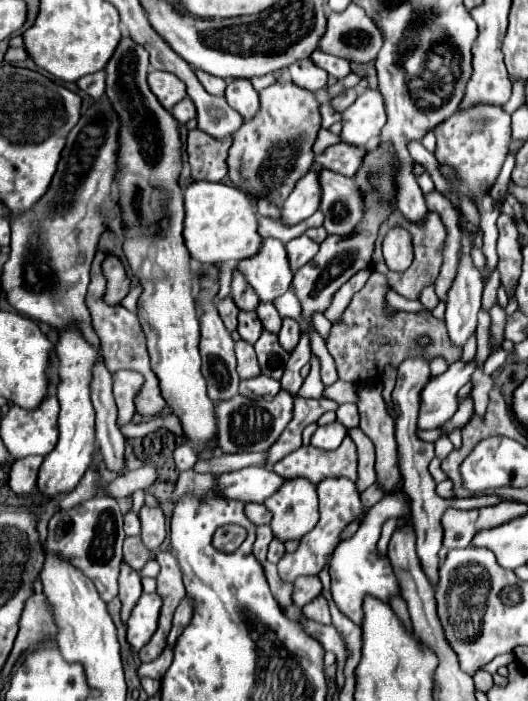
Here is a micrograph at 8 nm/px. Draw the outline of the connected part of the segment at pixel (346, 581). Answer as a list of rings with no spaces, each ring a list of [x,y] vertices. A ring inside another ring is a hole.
[[[405,492],[395,494],[395,496],[383,496],[373,508],[367,510],[359,530],[345,540],[343,544],[339,544],[333,552],[333,560],[329,566],[329,574],[331,574],[331,592],[333,592],[333,600],[339,606],[339,610],[349,616],[355,624],[361,624],[363,620],[363,596],[371,594],[383,602],[389,602],[391,594],[399,594],[399,586],[395,580],[395,574],[391,570],[391,564],[387,558],[377,554],[377,540],[381,536],[381,526],[385,520],[389,518],[399,518],[405,516],[409,512],[409,498]]]

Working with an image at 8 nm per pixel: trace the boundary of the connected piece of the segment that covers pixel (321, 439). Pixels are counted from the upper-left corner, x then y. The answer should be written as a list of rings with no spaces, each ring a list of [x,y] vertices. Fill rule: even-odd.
[[[335,420],[335,422],[319,426],[315,430],[315,434],[311,436],[311,446],[317,446],[323,450],[333,450],[343,442],[345,436],[347,436],[347,428],[339,420]]]

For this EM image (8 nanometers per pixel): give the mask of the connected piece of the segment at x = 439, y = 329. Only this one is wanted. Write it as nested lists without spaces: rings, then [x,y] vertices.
[[[373,272],[367,280],[367,284],[353,296],[351,304],[347,306],[347,310],[343,312],[343,316],[333,322],[331,332],[325,340],[329,354],[333,356],[335,364],[337,364],[337,372],[339,372],[339,380],[345,382],[363,382],[375,376],[383,374],[383,368],[387,364],[399,366],[399,362],[403,362],[403,358],[411,356],[415,340],[419,338],[429,338],[431,344],[427,348],[421,348],[421,352],[429,358],[435,356],[445,356],[449,362],[459,360],[461,350],[455,348],[449,342],[445,324],[437,318],[431,316],[431,312],[427,314],[411,314],[411,312],[399,312],[393,318],[383,316],[383,306],[385,306],[385,292],[389,290],[387,278],[379,272]]]

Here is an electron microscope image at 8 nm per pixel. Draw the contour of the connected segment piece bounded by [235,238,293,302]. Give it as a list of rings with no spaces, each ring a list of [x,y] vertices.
[[[265,238],[259,254],[239,260],[235,268],[247,278],[261,302],[273,302],[279,294],[287,292],[293,278],[285,246],[275,238]]]

